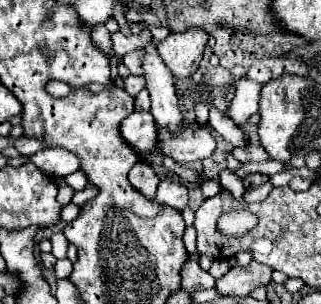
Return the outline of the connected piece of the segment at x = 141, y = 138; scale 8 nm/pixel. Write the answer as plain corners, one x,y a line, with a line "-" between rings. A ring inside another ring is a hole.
131,113
121,123
121,137
129,147
133,147
137,153
155,153
157,145
157,127
151,113

